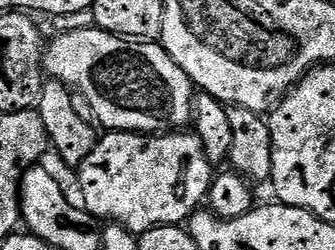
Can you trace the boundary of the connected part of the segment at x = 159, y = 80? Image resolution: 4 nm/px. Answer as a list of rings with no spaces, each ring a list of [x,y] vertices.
[[[96,27],[88,28],[69,29],[59,34],[50,45],[48,42],[43,53],[43,69],[50,78],[57,78],[68,87],[76,87],[84,95],[87,103],[91,103],[91,111],[95,111],[96,124],[102,130],[156,135],[162,131],[184,130],[192,122],[193,80],[179,63],[175,63],[175,59],[171,59],[171,55],[167,55],[161,44],[116,37]]]

